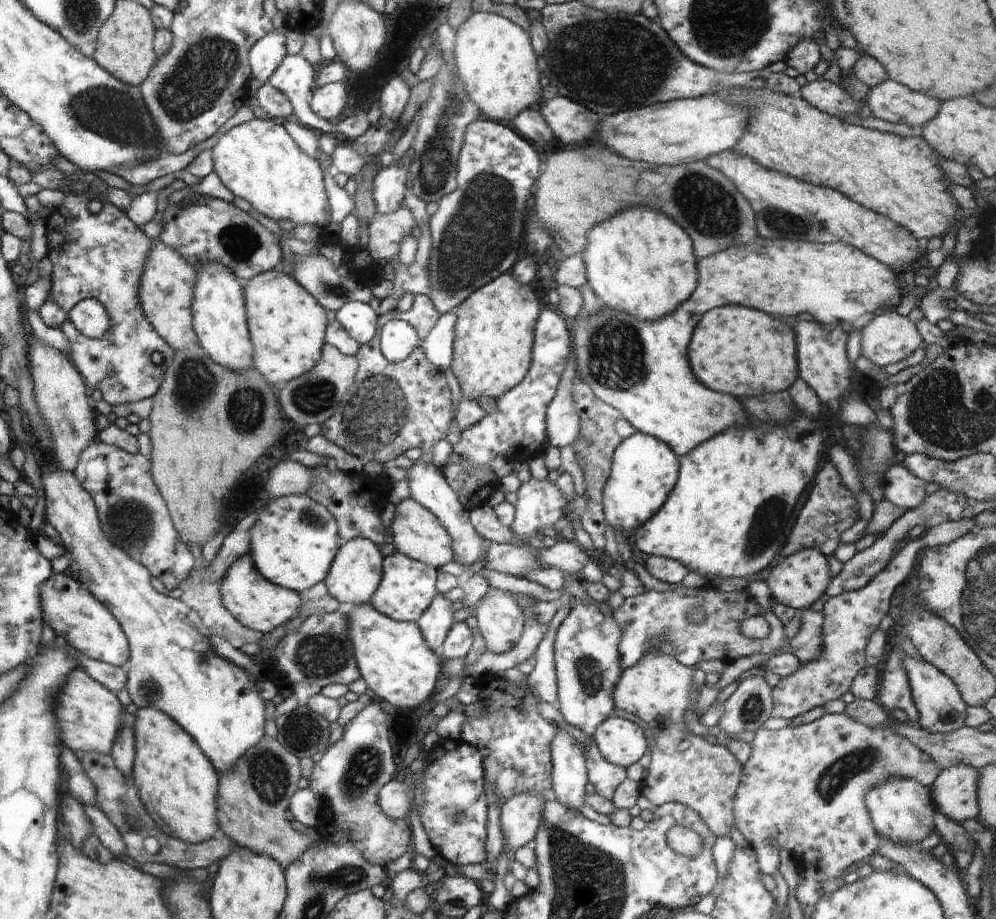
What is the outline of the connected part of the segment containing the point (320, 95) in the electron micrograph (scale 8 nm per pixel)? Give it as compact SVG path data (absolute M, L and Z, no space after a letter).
M330 83L313 90L310 97L310 108L312 112L323 120L336 120L344 111L348 102L349 92L344 83Z

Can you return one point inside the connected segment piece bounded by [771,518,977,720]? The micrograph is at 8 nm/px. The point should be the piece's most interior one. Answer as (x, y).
(850, 618)

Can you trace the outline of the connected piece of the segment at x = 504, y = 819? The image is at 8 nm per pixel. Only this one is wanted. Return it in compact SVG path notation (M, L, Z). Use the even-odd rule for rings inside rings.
M516 794L503 802L500 826L506 838L505 848L512 853L534 840L546 802L536 794Z

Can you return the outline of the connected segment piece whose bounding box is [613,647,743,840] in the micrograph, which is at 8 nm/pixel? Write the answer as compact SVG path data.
M654 647L634 666L623 669L614 688L613 701L618 710L634 714L636 721L653 733L648 744L651 762L641 783L641 794L654 806L675 802L692 808L715 840L730 836L732 829L736 829L734 796L740 786L743 765L728 748L709 743L688 729L684 716L697 690L692 680L694 671L693 667L680 664L674 656Z

